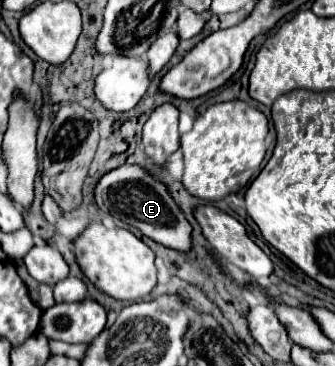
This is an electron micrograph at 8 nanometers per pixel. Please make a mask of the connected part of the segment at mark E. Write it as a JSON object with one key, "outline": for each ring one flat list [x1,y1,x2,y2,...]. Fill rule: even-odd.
{"outline":[[125,163,115,167,113,171,103,173,95,185,95,201,101,211,113,215,129,227,139,229,143,235,173,251,183,253,193,249,193,225,171,197,167,185,135,163]]}

